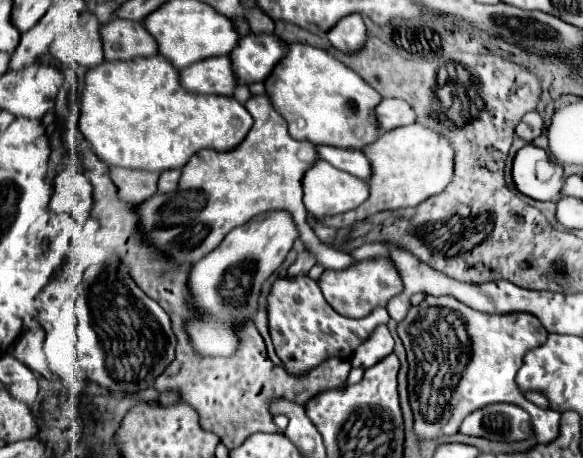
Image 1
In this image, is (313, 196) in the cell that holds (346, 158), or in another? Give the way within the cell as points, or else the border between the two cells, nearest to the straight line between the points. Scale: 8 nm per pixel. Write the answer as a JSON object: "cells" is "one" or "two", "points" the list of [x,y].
{"cells":"two","points":[[319,158],[331,163],[336,169],[341,169],[346,171],[346,173],[350,173],[350,175],[354,175],[354,177],[365,180]]}

